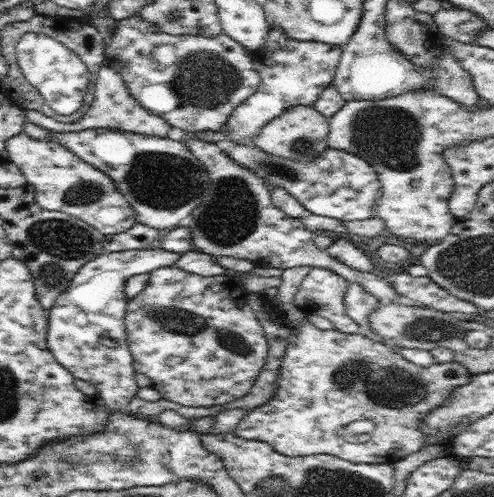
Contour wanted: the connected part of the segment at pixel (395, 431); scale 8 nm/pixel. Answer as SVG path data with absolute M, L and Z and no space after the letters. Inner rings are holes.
M305 319L297 329L293 330L292 327L291 337L286 345L286 350L282 357L282 362L280 363L280 376L277 378L277 391L275 395L262 406L257 406L254 410L246 413L246 416L240 419L238 426L235 428L235 433L240 436L240 438L267 442L274 447L276 452L286 456L300 457L331 454L332 456L337 456L355 463L393 465L394 462L398 462L399 459L425 446L427 436L421 432L421 426L427 414L432 409L444 404L451 397L452 391L456 387L464 386L470 380L471 376L471 372L455 360L450 360L446 363L436 362L430 366L418 366L406 360L399 351L393 350L390 344L382 342L372 336L367 336L362 332L352 334L343 333L336 329L320 330L320 328L316 328L314 324L311 324L308 319Z

